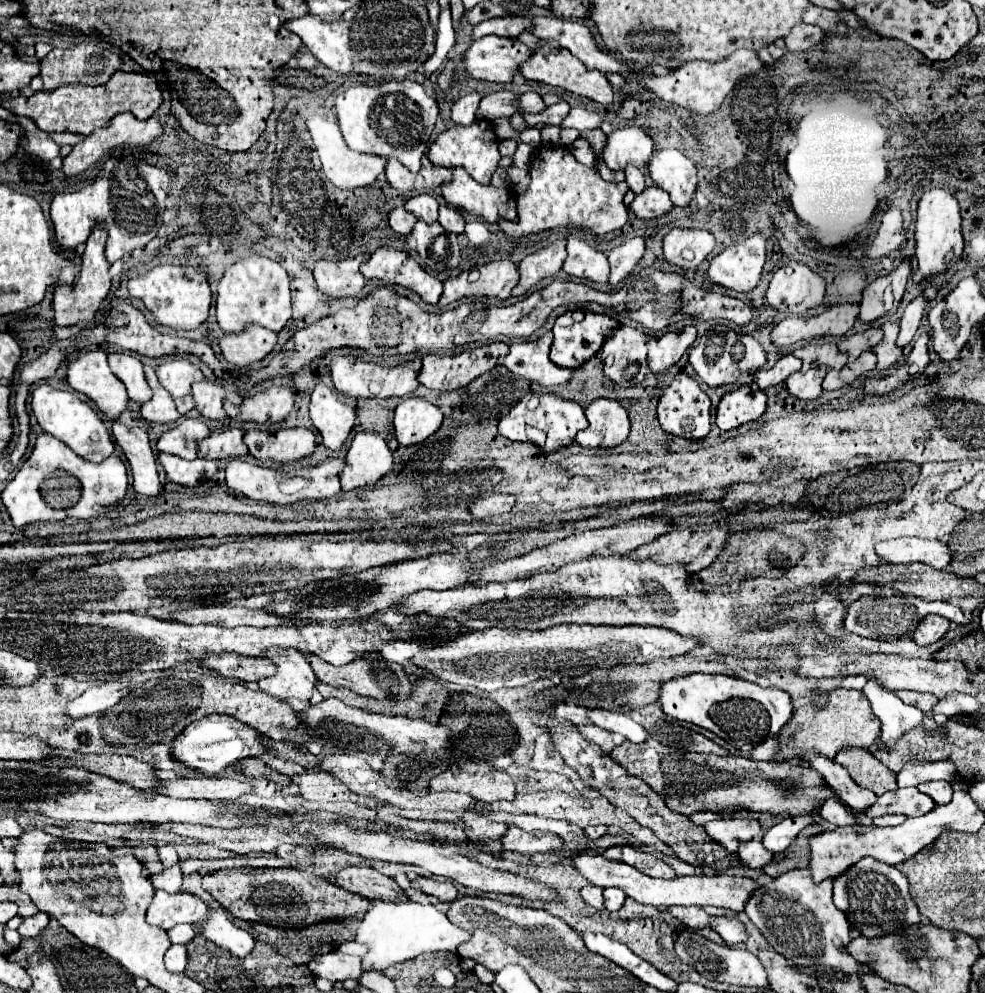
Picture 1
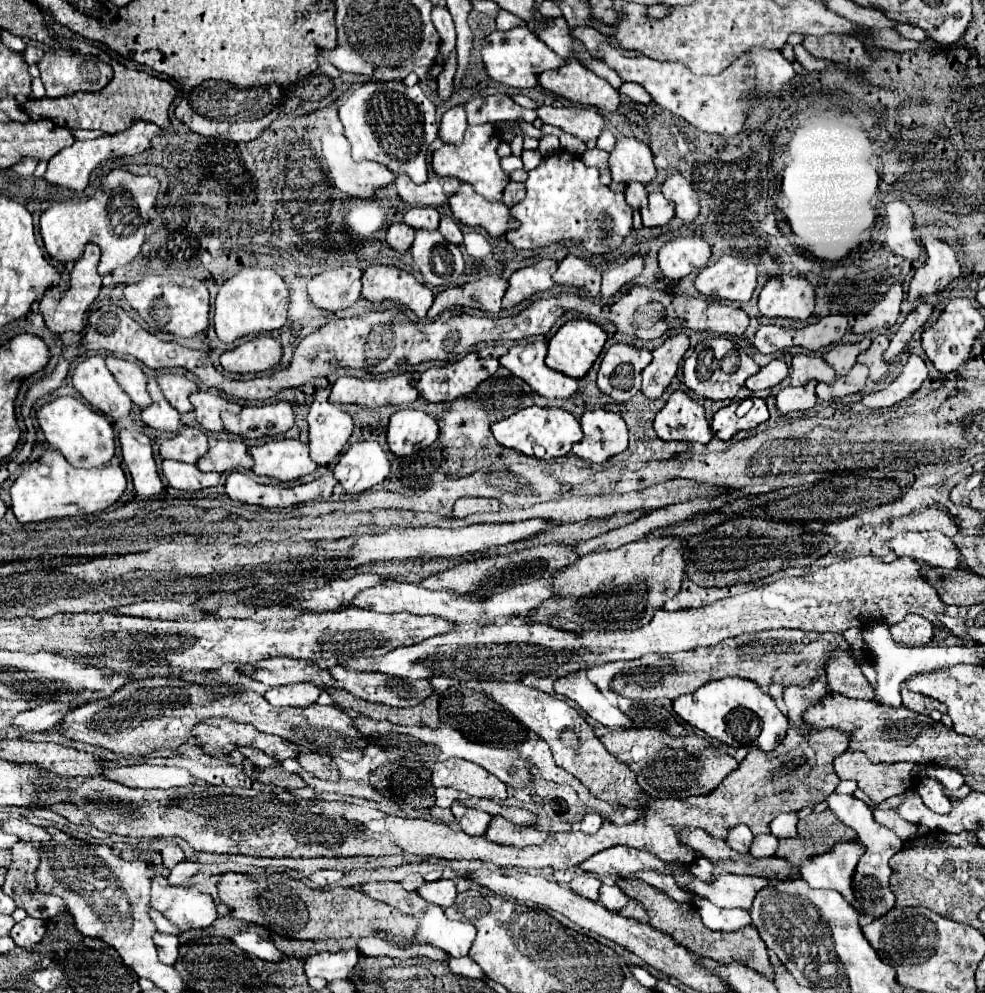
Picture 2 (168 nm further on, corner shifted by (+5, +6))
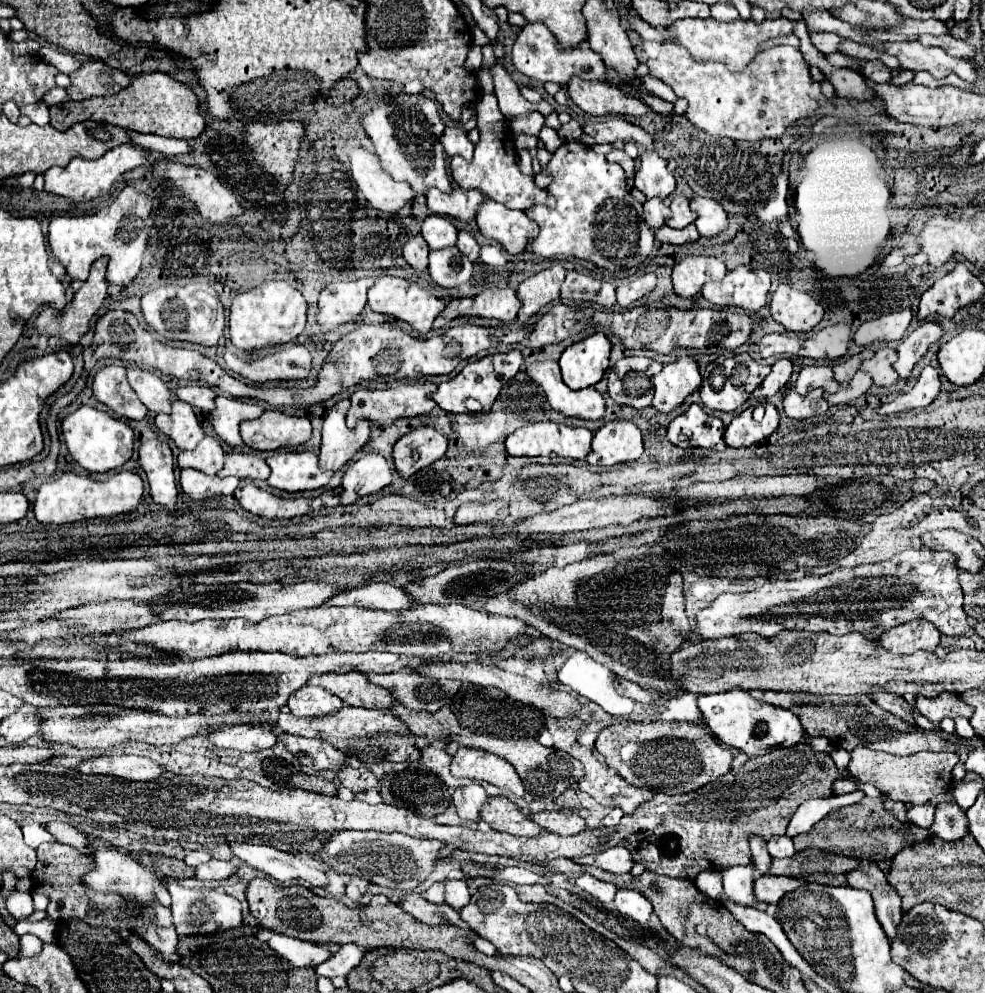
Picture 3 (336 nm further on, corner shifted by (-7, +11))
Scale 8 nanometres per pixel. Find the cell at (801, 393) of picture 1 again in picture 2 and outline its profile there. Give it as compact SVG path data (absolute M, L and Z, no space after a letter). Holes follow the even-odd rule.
M810 380L810 384L804 386L786 386L776 396L776 406L782 414L792 412L806 412L816 404L816 380Z

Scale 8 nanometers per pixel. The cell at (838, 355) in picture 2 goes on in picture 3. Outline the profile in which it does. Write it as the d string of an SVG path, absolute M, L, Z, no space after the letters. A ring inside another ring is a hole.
M864 349L862 353L858 353L858 355L854 355L854 357L842 361L842 363L836 363L836 365L832 367L832 369L834 369L834 377L836 377L836 381L838 381L840 385L846 385L846 383L854 377L854 373L860 369L862 361L868 359L870 355L872 355L872 351L870 351L870 349Z

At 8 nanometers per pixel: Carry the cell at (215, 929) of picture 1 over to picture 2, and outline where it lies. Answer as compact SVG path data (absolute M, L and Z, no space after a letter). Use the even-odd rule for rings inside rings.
M240 932L240 934L234 934L230 936L230 942L238 948L242 948L244 952L252 954L252 956L258 956L262 960L280 960L284 954L274 948L270 942L262 940L258 934L254 932Z

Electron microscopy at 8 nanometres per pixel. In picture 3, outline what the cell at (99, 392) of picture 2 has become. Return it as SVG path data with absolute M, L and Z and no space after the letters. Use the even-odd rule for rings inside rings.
M108 365L98 371L94 377L94 397L104 403L108 409L118 413L120 417L140 421L146 417L148 409L144 403L134 395L134 389L128 385L126 369L118 365Z

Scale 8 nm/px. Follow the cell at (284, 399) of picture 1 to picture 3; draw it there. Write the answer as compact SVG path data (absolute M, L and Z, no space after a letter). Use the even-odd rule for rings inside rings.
M264 411L262 417L254 421L244 421L240 425L242 439L244 443L254 449L254 451L276 451L276 449L286 449L286 447L298 447L304 445L310 435L312 435L312 425L308 417L290 417L280 411Z

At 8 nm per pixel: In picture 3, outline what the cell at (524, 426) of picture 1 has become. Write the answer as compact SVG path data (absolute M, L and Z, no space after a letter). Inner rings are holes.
M530 423L506 439L506 451L512 457L568 457L586 459L592 451L592 433L584 427L560 423Z

